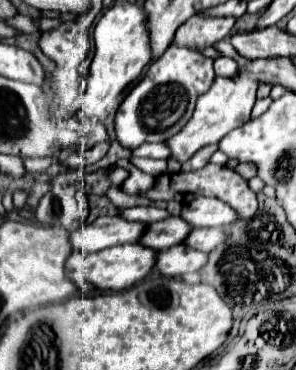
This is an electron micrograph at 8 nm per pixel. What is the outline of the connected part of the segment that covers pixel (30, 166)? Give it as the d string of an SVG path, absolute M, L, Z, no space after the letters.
M24 158L24 168L28 172L44 172L54 164L56 162L52 158Z

